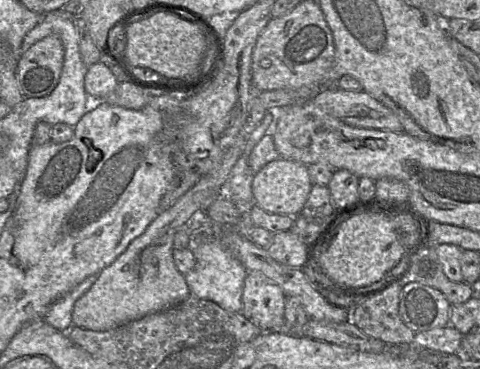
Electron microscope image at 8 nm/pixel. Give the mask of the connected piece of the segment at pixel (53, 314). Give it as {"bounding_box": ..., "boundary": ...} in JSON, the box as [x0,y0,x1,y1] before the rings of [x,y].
{"bounding_box":[43,274,98,332],"boundary":[[[98,274],[87,277],[70,292],[56,300],[47,310],[43,320],[55,329],[67,332],[72,327],[72,309],[75,302],[90,289],[97,277]]]}

